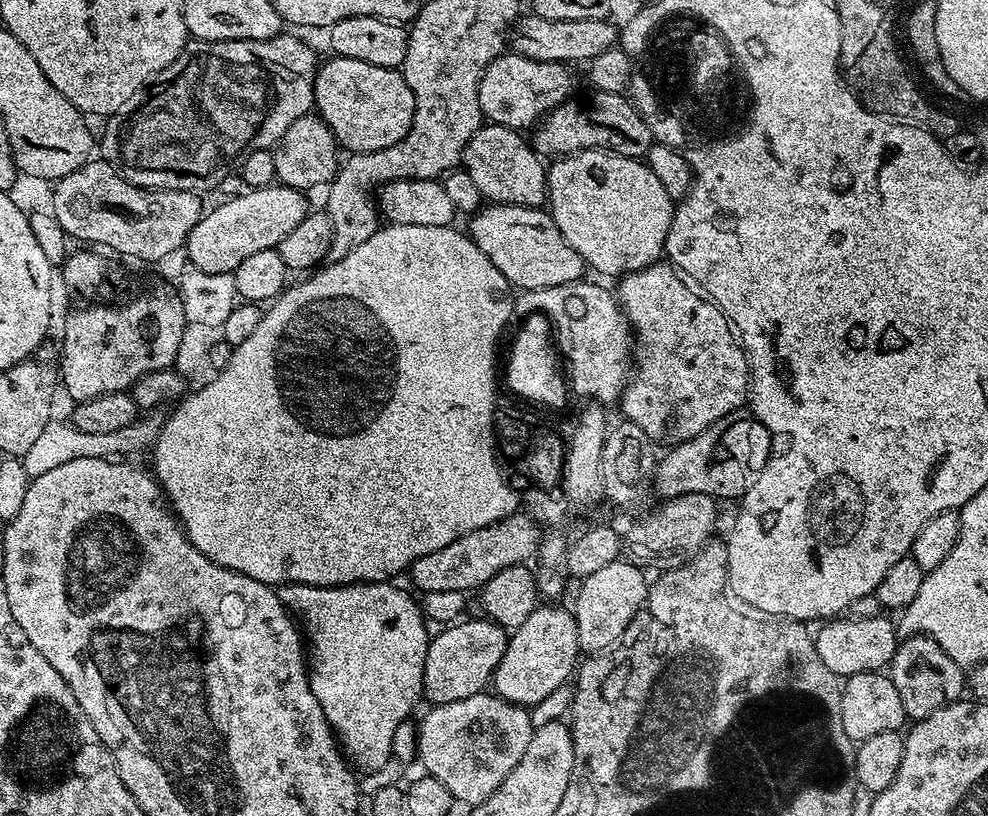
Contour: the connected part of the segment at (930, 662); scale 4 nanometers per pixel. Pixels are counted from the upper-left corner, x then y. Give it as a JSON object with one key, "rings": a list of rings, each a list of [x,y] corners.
{"rings":[[[906,636],[897,643],[896,653],[892,656],[890,665],[890,675],[894,682],[894,687],[898,690],[898,695],[902,698],[902,710],[909,721],[915,722],[926,718],[947,704],[953,704],[956,700],[961,699],[966,692],[966,672],[960,665],[938,646],[938,642],[932,636]]]}

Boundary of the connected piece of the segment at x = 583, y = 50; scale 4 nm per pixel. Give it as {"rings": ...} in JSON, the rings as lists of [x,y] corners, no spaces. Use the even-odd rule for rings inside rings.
{"rings":[[[524,14],[517,19],[514,25],[514,36],[516,32],[514,48],[526,58],[576,66],[579,60],[581,62],[590,61],[598,54],[602,54],[602,50],[617,47],[618,28],[612,23],[611,19],[595,20],[594,18],[585,18],[579,22],[550,22],[550,18]]]}

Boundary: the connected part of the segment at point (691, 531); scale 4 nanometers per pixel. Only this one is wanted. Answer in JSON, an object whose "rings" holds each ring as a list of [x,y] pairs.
{"rings":[[[686,494],[685,496],[674,496],[665,499],[661,504],[664,505],[657,512],[652,512],[649,516],[644,516],[641,520],[634,521],[629,526],[628,533],[626,531],[623,533],[622,544],[629,557],[637,556],[637,558],[632,558],[640,561],[648,560],[651,556],[658,555],[659,552],[688,552],[684,554],[692,554],[703,548],[709,540],[713,539],[715,532],[712,531],[716,528],[716,507],[718,507],[718,501],[715,496]]]}

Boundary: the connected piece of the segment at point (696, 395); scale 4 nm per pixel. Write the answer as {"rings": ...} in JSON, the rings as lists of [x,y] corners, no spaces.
{"rings":[[[668,262],[629,272],[619,277],[618,284],[620,308],[634,337],[634,371],[618,401],[618,408],[624,411],[623,419],[642,426],[653,442],[668,440],[673,445],[702,434],[718,418],[741,411],[748,398],[748,360],[724,313]]]}

